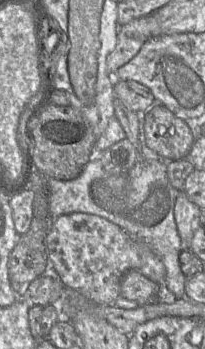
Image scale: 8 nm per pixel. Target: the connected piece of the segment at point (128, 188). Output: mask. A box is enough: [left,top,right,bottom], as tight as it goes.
[47,154,187,300]

